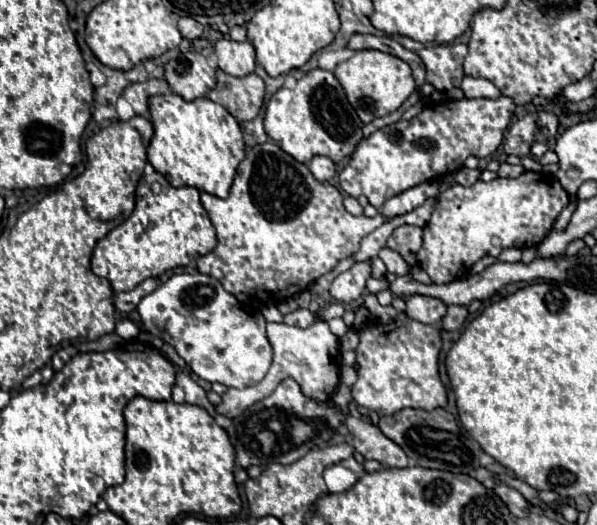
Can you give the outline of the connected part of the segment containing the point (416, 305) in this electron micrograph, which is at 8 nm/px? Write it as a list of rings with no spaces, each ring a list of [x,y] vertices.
[[[411,295],[407,299],[405,313],[425,325],[439,325],[443,315],[447,313],[447,305],[441,299],[427,297],[427,295]]]

